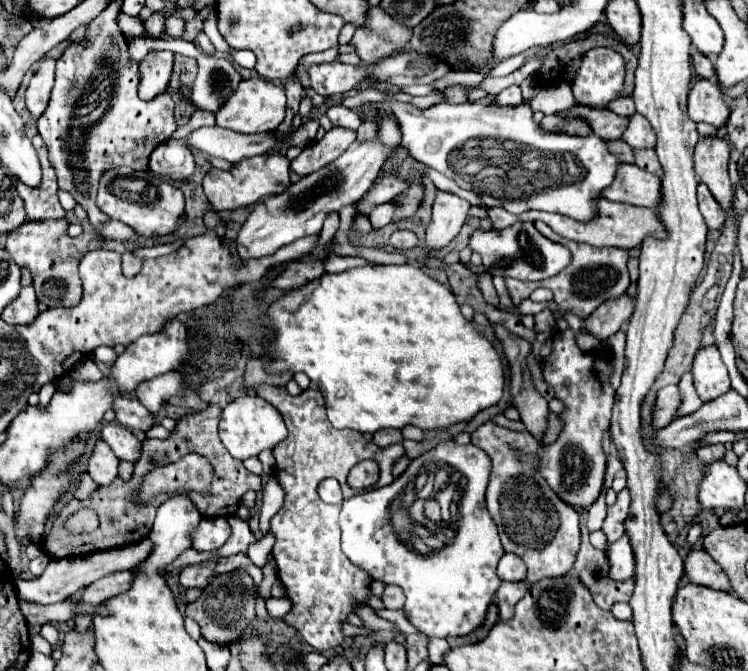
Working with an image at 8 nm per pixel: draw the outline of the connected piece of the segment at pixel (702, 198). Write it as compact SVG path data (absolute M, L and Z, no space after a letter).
M705 184L697 186L697 200L699 200L699 210L701 210L707 226L713 230L723 228L727 214L721 210L721 206L717 204L717 200L713 198L713 194L709 192L709 188Z

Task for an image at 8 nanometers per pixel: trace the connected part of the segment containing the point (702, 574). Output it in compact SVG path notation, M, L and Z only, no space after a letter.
M697 548L689 550L689 554L685 556L685 576L693 584L731 592L725 572L715 566L713 558L709 558L709 554L705 554L705 550L697 550Z

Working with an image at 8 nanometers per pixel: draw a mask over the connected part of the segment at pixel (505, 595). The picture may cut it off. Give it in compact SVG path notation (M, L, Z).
M501 582L497 590L497 606L499 606L499 618L507 620L513 616L515 604L529 592L529 586L525 582Z

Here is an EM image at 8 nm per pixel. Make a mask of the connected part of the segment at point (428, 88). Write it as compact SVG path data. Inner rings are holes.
M414 84L403 87L403 92L409 92L410 95L416 97L426 96L434 90L435 88L432 84Z

